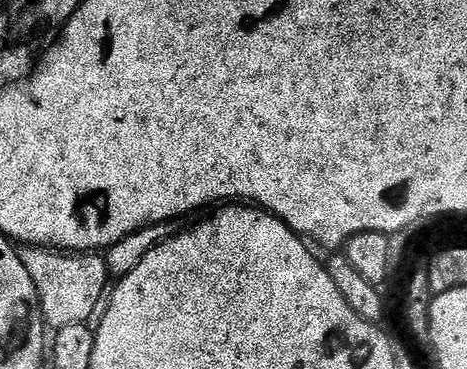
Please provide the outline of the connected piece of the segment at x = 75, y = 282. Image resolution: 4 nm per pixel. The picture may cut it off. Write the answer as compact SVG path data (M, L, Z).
M25 246L20 251L20 257L37 287L41 317L49 328L59 329L75 323L93 322L94 316L105 302L106 292L110 287L107 265L102 261L97 262L96 279L80 279L80 263L76 260L79 258L59 249Z

